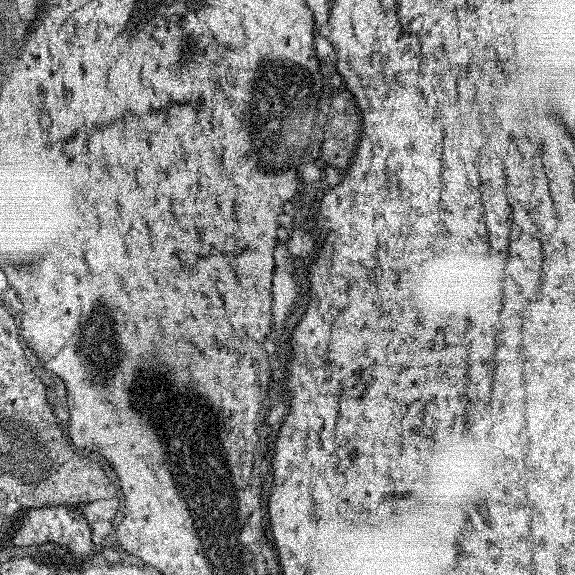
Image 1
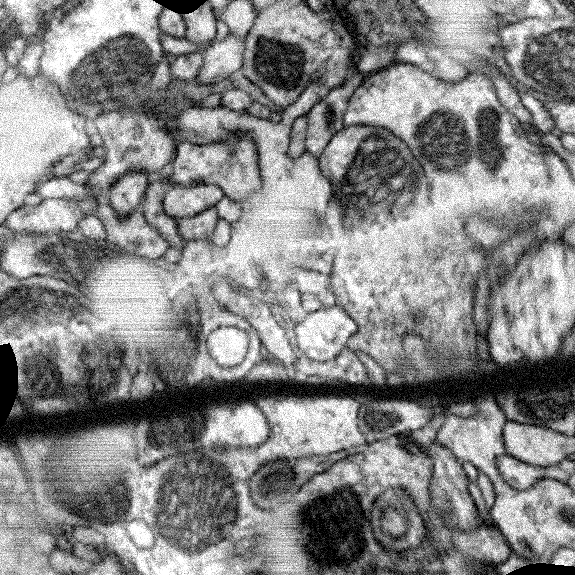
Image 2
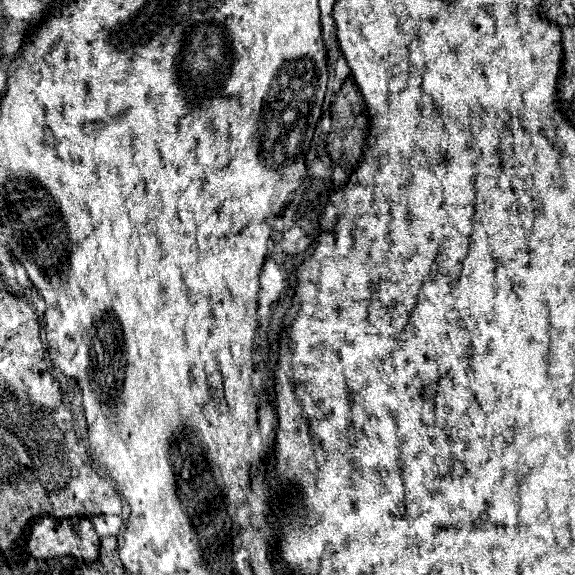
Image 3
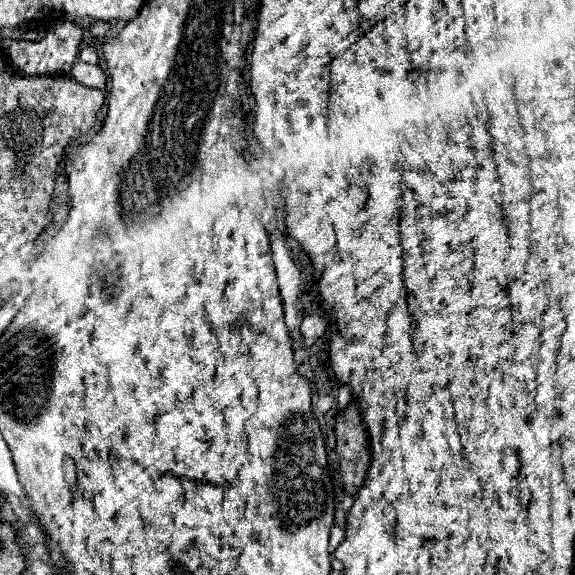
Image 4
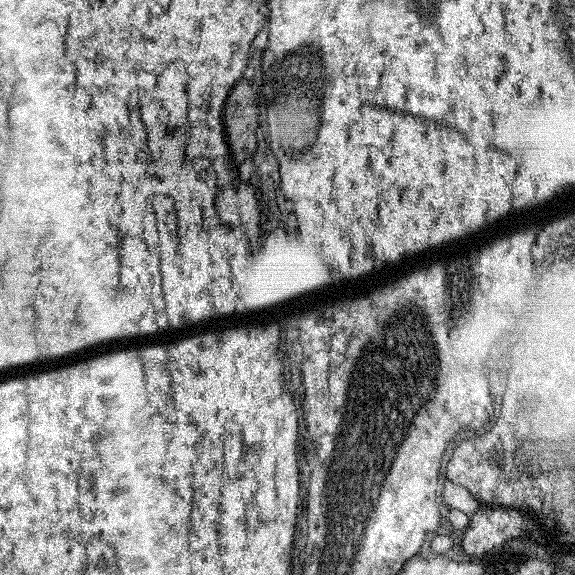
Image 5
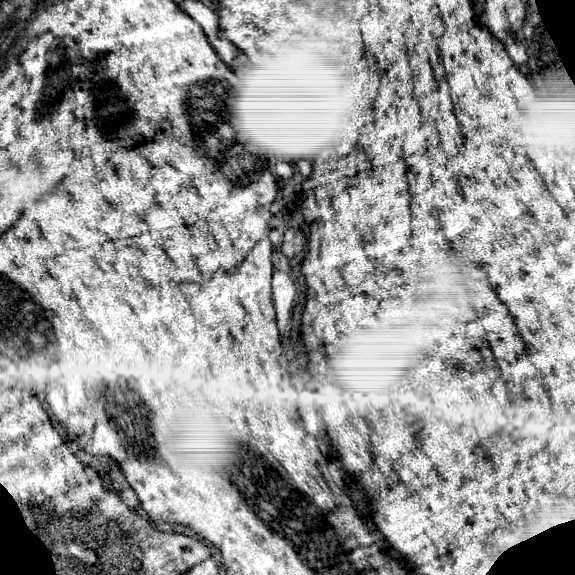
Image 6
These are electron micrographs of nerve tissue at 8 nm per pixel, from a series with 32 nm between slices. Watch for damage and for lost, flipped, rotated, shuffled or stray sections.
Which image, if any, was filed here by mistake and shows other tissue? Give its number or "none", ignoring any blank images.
2

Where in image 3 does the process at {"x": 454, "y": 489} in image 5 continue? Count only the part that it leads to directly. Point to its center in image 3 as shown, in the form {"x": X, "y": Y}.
{"x": 106, "y": 526}

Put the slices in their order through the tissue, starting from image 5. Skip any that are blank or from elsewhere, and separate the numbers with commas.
5, 4, 1, 6, 3

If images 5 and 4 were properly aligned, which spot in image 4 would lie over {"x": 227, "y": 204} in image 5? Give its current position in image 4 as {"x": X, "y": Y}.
{"x": 360, "y": 363}

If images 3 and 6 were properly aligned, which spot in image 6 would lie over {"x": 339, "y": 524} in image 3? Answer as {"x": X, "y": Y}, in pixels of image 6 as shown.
{"x": 427, "y": 486}

